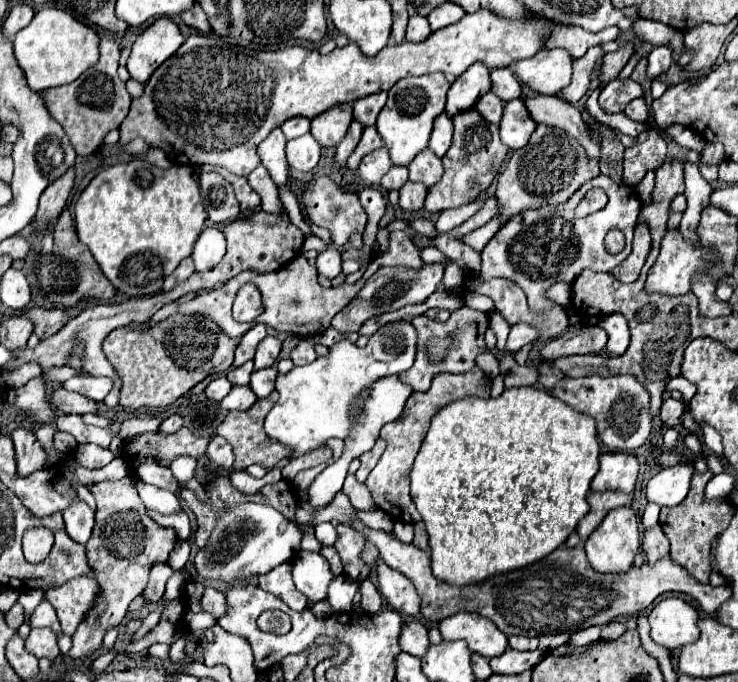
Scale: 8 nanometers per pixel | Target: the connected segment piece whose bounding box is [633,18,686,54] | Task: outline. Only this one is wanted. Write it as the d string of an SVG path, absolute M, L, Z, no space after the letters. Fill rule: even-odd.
M638 18L633 25L633 30L641 40L650 42L653 46L670 45L679 54L686 51L683 33L661 22Z

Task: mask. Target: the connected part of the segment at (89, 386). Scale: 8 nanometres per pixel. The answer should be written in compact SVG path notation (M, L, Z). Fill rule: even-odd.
M76 376L76 378L66 380L64 388L78 392L78 394L82 394L94 402L102 402L112 388L112 380L110 378L94 378L94 376L86 376L86 378Z

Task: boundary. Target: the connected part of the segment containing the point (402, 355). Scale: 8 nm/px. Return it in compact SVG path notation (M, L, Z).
M398 320L380 326L364 348L342 340L330 348L328 356L320 356L312 364L298 366L288 374L276 376L276 390L280 398L268 412L264 430L270 438L290 446L294 450L294 456L324 446L328 438L346 438L348 424L352 422L348 418L352 398L364 398L364 390L372 382L408 370L414 364L414 358L416 330L410 320Z

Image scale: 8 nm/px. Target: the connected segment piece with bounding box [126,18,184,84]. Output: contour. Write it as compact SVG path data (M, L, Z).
M158 18L150 24L134 42L130 58L128 58L128 72L134 80L146 82L152 72L168 60L180 46L184 44L184 36L180 28L170 18Z

